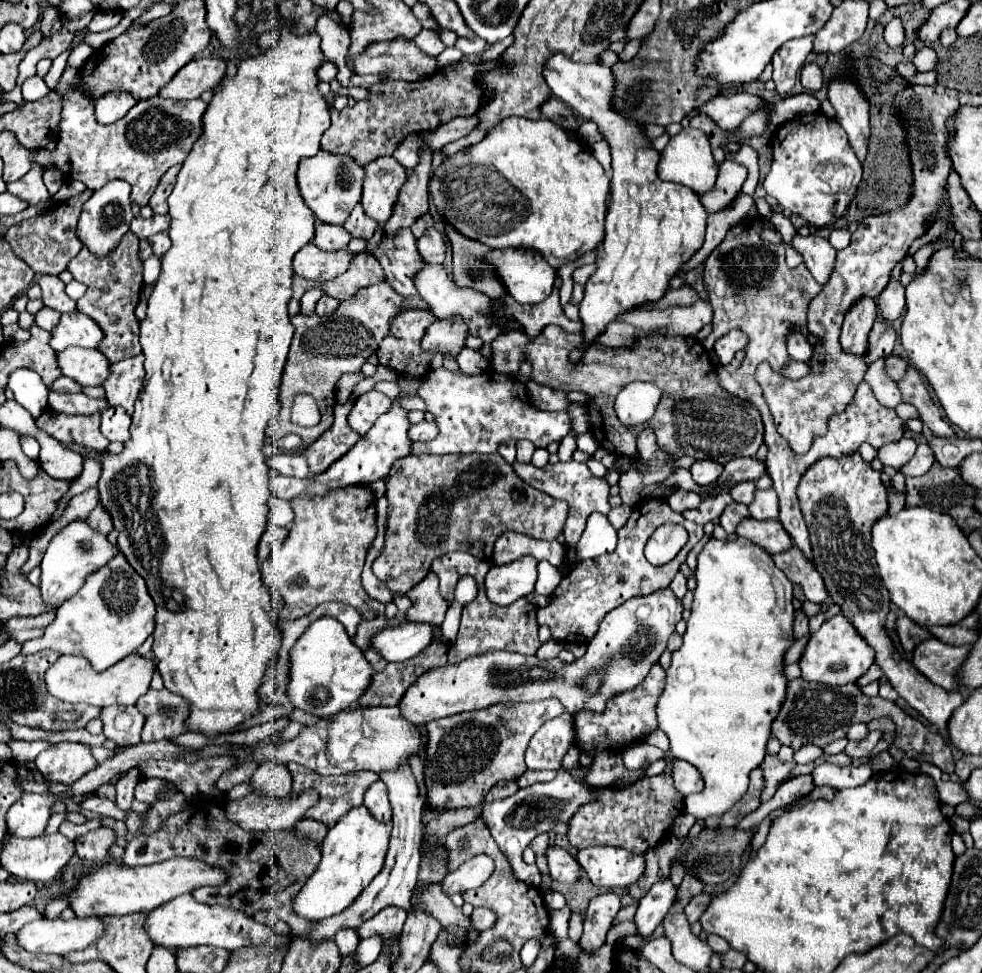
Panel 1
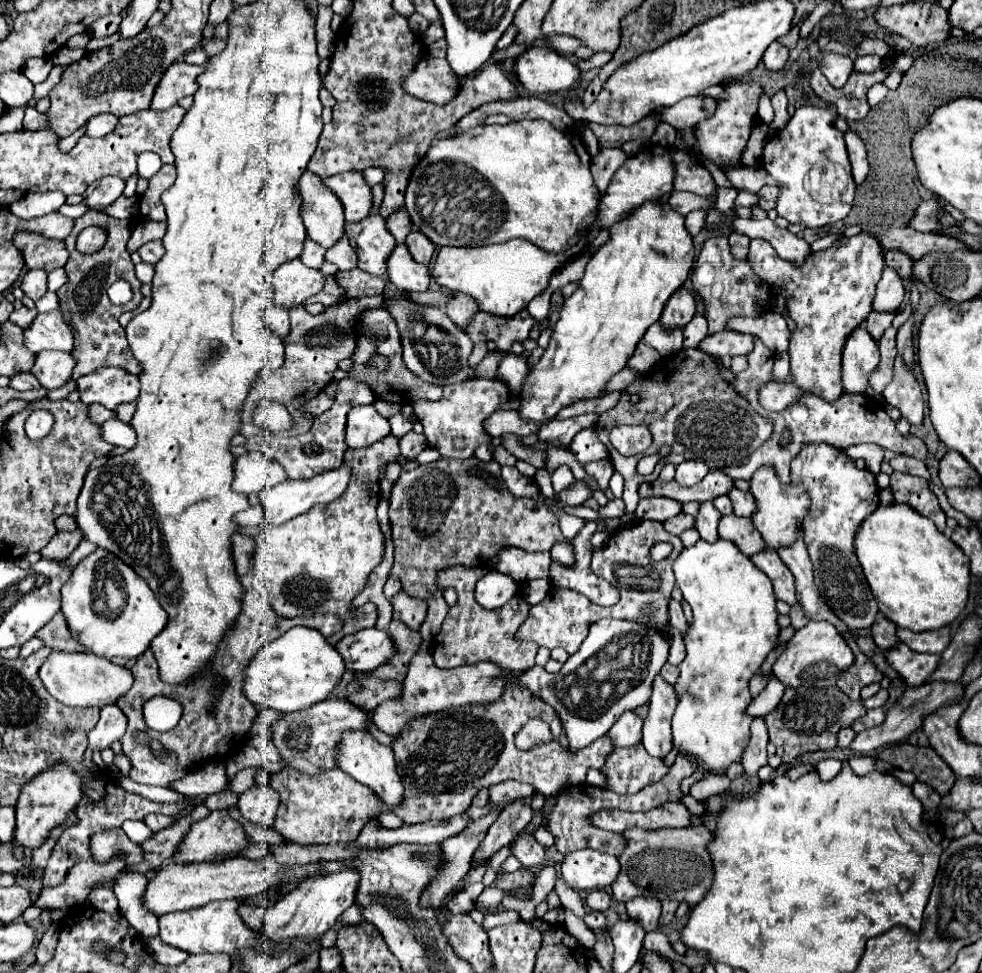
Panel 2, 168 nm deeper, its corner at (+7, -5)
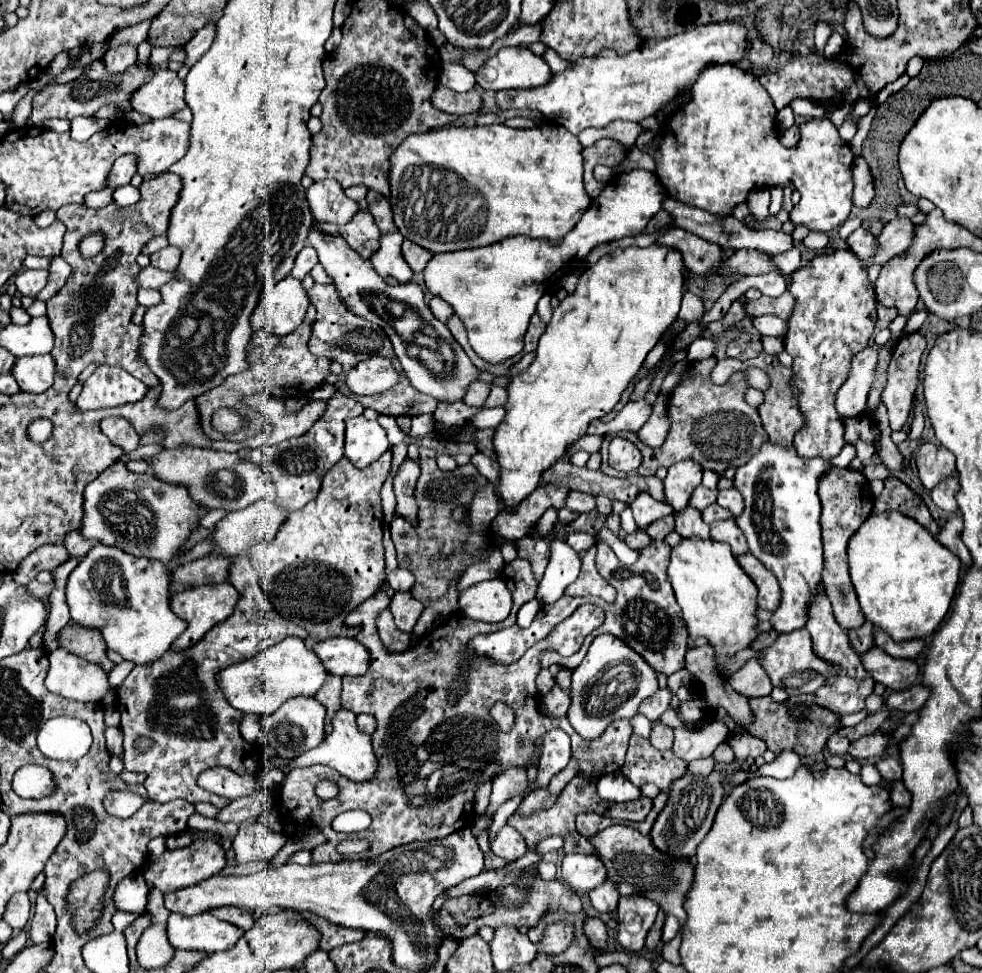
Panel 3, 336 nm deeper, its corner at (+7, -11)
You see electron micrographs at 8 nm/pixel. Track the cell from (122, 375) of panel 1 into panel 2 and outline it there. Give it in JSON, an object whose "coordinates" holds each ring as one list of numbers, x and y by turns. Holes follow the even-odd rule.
{"coordinates":[[120,367,96,369,80,377,76,383,82,403,100,403,110,411,116,411,116,407,122,403,136,401,140,391,138,377]]}

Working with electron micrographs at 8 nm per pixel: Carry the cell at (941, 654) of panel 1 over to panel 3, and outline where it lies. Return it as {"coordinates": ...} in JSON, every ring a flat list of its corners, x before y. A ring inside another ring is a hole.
{"coordinates":[[878,647,862,653,860,659,870,677,890,691,904,691,918,681,918,665,910,659,894,659]]}

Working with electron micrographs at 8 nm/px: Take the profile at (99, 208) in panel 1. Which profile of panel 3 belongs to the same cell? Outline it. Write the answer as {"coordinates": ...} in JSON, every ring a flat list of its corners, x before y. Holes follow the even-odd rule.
{"coordinates":[[122,155,116,159,110,175,108,175,108,187,122,187,128,185,130,179,136,173,136,155]]}

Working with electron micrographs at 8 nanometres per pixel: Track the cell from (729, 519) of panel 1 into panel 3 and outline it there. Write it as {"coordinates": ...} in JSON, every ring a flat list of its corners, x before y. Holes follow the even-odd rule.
{"coordinates":[[686,507,680,513,674,513,676,519,676,533,682,537,692,537,692,535,700,535,702,539,710,537,710,527,700,519,700,511,696,511,694,507]]}

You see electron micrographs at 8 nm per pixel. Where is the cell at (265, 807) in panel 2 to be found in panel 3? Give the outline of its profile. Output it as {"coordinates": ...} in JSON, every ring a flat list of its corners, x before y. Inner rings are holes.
{"coordinates":[[248,819,240,825,238,835,232,841,236,863,248,861,270,861,280,847,286,843,286,837,268,837,268,827]]}

